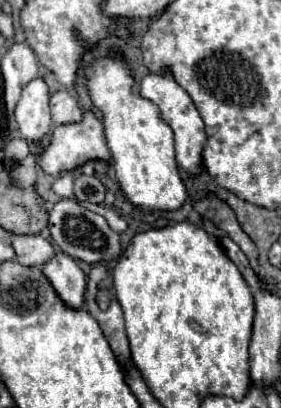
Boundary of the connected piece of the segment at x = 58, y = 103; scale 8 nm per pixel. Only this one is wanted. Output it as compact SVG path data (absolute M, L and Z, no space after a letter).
M59 90L51 96L51 118L53 124L73 124L83 120L83 108L73 94Z

